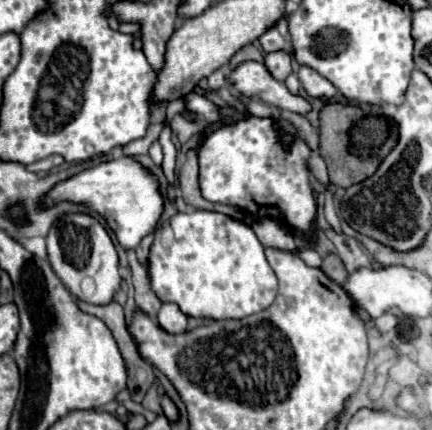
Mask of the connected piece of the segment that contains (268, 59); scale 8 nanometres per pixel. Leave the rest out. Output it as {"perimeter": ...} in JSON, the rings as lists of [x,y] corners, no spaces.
{"perimeter":[[[283,50],[281,52],[269,52],[265,56],[265,66],[277,82],[285,82],[285,78],[291,74],[291,56]]]}

